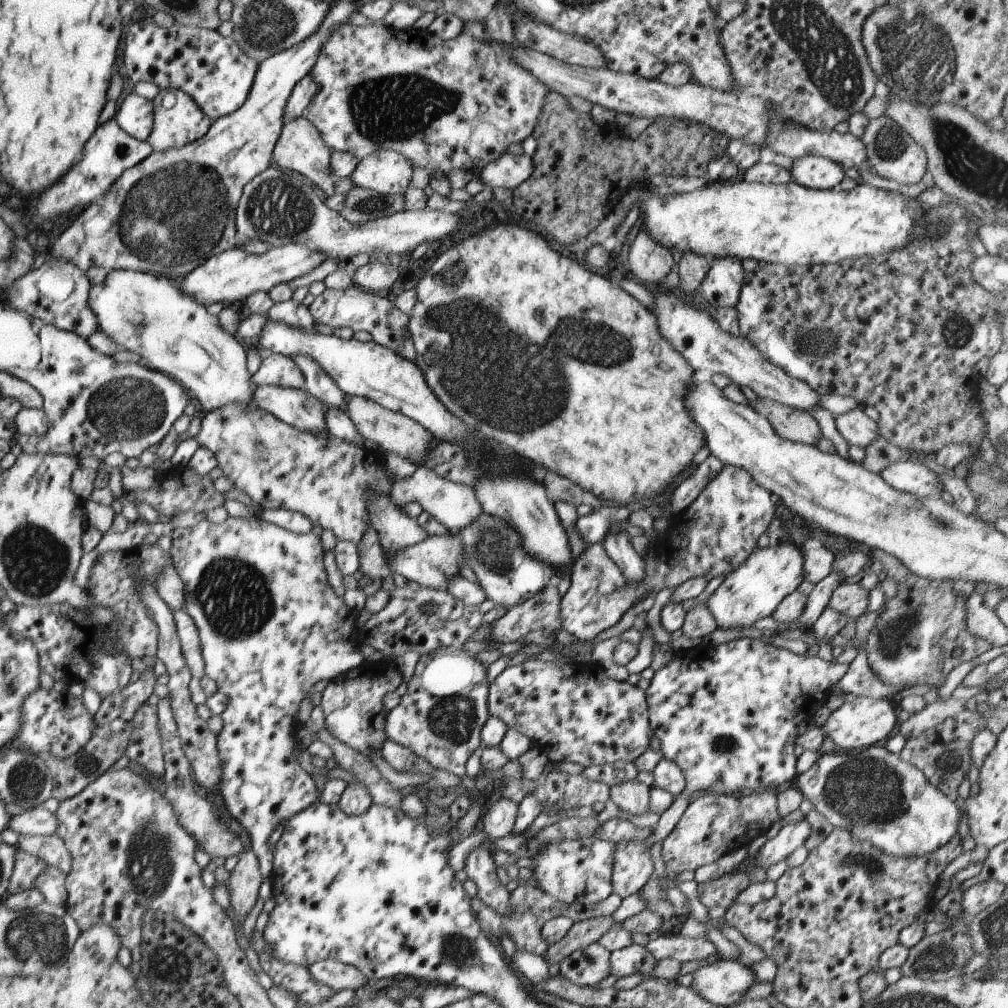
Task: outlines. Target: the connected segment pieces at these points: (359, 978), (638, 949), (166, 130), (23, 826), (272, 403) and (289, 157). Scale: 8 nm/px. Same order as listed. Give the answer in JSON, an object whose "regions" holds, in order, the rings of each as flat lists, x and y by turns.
{"regions":[[[321,959,308,967,309,975,333,993,342,989,356,990,366,983,366,979,353,966,334,959]],[[629,944,610,954,609,971,616,978,626,977,634,973,650,976,656,961,654,957,641,946]],[[159,89,152,102,152,130,146,142,152,151,163,151,169,148,178,148,195,140,201,138,207,133,207,130,211,127,212,121,203,114,201,110,195,105,193,99,187,94,184,94,181,90,170,90,175,95,175,104,169,110,164,109,161,106,161,98,163,96,163,90]],[[38,806,27,809,22,814,10,816,8,828,18,835,49,837,54,835,57,824,55,813,49,813]],[[259,386,252,395,256,409,277,418,293,429,307,433,325,433,324,406,303,389]],[[303,116,282,126,280,136,272,151,271,164,283,171,292,171,311,181,325,196,335,193,337,179,330,170,331,151,321,140,317,130]]]}

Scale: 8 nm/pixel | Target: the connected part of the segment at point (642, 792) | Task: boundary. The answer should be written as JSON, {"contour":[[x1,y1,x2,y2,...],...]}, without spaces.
{"contour":[[636,779,622,781,608,788,608,799,623,814,637,816,649,810,649,787]]}

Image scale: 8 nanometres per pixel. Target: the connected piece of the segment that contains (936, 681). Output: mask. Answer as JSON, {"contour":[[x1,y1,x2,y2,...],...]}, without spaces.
{"contour":[[910,575,904,582,896,585,897,591,888,597,881,612,875,618,872,629,867,634,864,650,866,662,872,674,885,685,927,685,938,689,944,684,947,674,961,663,967,663,984,653,989,644,967,631,966,601,953,595,953,581,929,580]]}

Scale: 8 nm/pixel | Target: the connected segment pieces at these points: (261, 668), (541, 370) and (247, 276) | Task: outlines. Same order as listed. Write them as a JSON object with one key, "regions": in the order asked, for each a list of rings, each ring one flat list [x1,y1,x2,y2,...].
{"regions":[[[229,518,221,524,213,524,206,519,200,521,195,526,180,528,175,527,170,536,172,544,169,550,170,564,177,572,178,578,183,582,184,607,186,614,193,620,195,629,198,633,198,642,200,656,204,665,204,674,211,680,215,681,218,693,224,694,230,698,230,703,223,712,221,712,221,720,223,727,217,730,216,746,220,764,222,767,222,778,218,789,223,798,225,808,229,814,238,821,243,829,247,831,249,840,251,841,251,851,255,854,259,861,259,875,263,880,270,877,272,868,272,852,268,846,268,837,283,823,285,824,293,816,301,813,305,808,308,808,312,803,315,803,317,792,313,780,299,766,297,760,292,755,293,739,291,734,292,723,295,720,295,714,298,711,299,703,302,699,308,696,312,686,319,681,331,681,336,679,341,674,356,668,363,664,362,656,358,651,358,639,354,621,356,613,352,612,343,603,341,597,336,596,335,592,328,584,325,570,322,564,322,555,324,554,320,538,315,534,307,532,306,534,294,534,273,525,261,521,260,519,249,518]],[[511,224,487,227,475,235,458,240,443,254,437,256,428,268,417,282,415,304,407,314,406,330,414,347,413,362,437,401,475,436,479,436,485,442,495,442,501,449,511,452,523,461,529,460,543,467,546,472,550,471,567,478,573,485,592,493,596,498,621,505,660,495,678,473,689,467,693,456,702,445,705,445,704,435,686,416,682,406,682,396,693,382,693,370,659,336,654,316,635,298,611,284,606,275,587,272,577,262,557,254,557,250,551,244,545,244,541,236]],[[288,243,284,246,271,247,265,253,253,255,244,252,240,245,225,250,197,266,183,279,177,282,181,293,191,297,197,303,205,300,213,303,238,305,252,293,267,293,271,287,303,276,319,266,328,257,321,252,309,249,300,243]]]}

